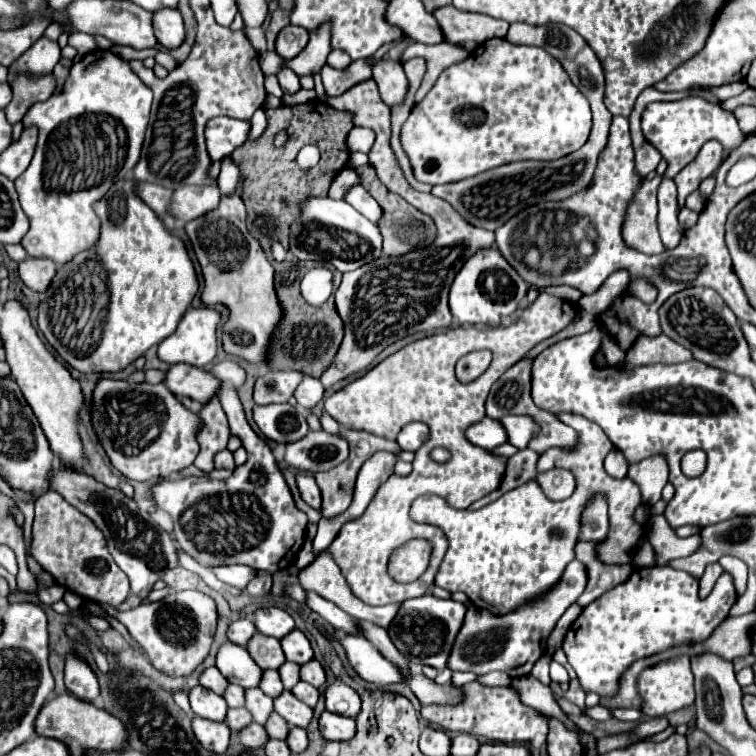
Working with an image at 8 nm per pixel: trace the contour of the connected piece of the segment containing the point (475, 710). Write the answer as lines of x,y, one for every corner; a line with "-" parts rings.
471,682
461,690
465,692
465,700
461,704
421,706
421,716
453,734
467,732
493,742
531,742
537,734
547,734
547,718
543,718
533,708
521,704
513,688
487,688
479,682

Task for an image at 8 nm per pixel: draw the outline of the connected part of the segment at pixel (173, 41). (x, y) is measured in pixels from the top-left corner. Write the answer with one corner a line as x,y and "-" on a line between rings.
163,8
153,12
153,30
157,42
169,50
183,44
183,34
185,34
183,18
173,8

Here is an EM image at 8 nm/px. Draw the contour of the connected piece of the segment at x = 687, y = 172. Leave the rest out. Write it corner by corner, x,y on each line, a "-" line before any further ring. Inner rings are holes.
707,142
707,144
701,148
699,156
697,156
691,164
687,164
687,166
673,178
675,184
677,184
677,190
679,190
677,202
679,202
681,208
685,206
685,198
687,198
693,190
697,190
699,184
701,184
707,176
711,176
711,174
717,170
717,166
719,166
719,162
721,162
721,152
723,152
723,146
721,146
719,142

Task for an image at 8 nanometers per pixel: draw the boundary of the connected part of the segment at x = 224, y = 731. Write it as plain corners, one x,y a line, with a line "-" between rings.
195,718
193,720
193,732
195,738
203,744
203,748
211,752
225,752
229,746
229,728
225,722
213,722
205,718

